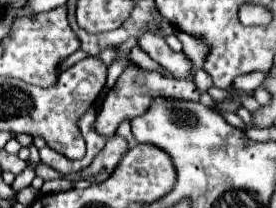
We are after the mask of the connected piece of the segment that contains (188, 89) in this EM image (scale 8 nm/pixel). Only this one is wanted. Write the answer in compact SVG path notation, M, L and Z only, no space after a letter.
M129 65L125 69L125 73L119 77L119 81L115 83L115 87L107 93L103 107L95 119L95 131L105 139L113 137L123 119L127 119L127 117L133 119L137 115L143 115L149 109L153 97L159 97L159 95L175 97L175 99L187 99L187 101L199 101L199 91L191 79L173 79L173 77L165 77L161 73L149 73L149 71L143 71L139 67Z

